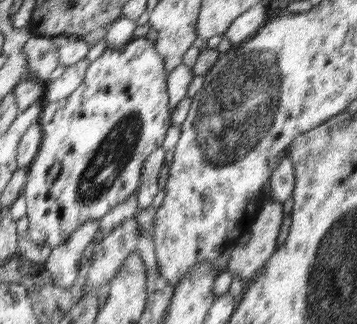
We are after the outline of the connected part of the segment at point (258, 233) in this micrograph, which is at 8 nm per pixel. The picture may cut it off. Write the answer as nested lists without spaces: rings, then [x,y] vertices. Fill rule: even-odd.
[[[264,199],[254,222],[249,227],[250,238],[245,243],[234,242],[234,245],[229,247],[230,260],[227,271],[232,276],[240,277],[247,284],[256,272],[264,267],[265,262],[273,255],[279,243],[278,235],[280,234],[283,216],[283,203],[273,199]]]

